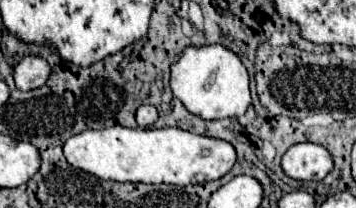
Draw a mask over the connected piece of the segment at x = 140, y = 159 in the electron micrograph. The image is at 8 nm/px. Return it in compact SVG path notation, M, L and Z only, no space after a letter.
M113 125L103 131L83 131L65 141L63 153L67 161L99 179L133 181L133 183L203 183L221 179L237 161L235 147L223 139L197 135L179 127L165 129L129 129Z

